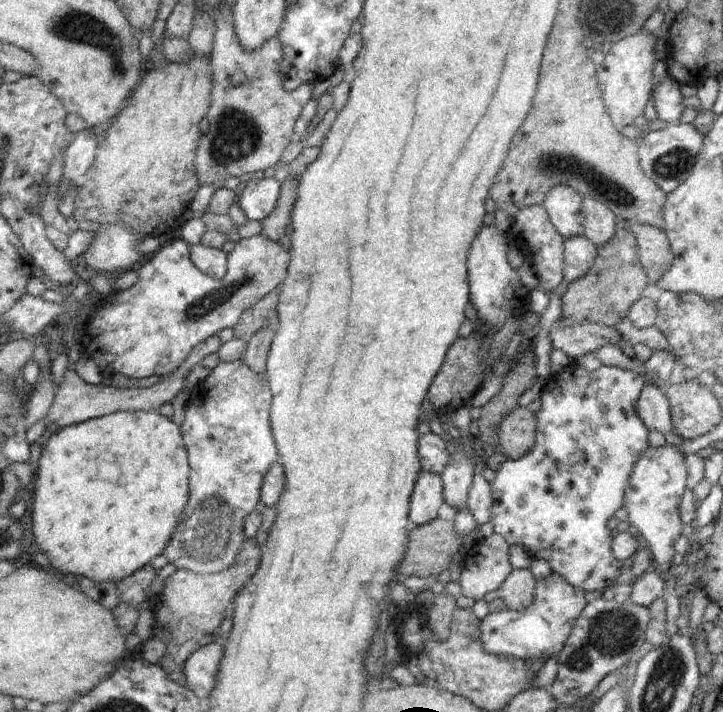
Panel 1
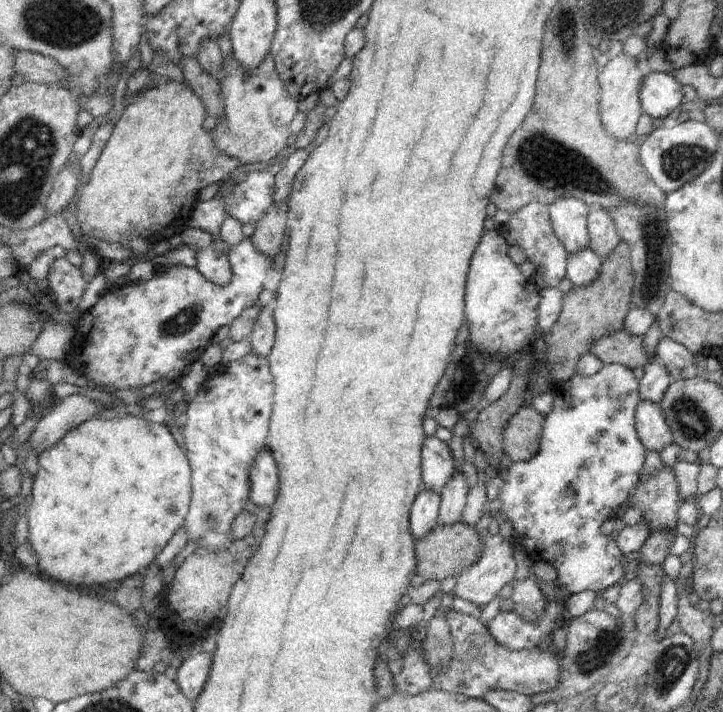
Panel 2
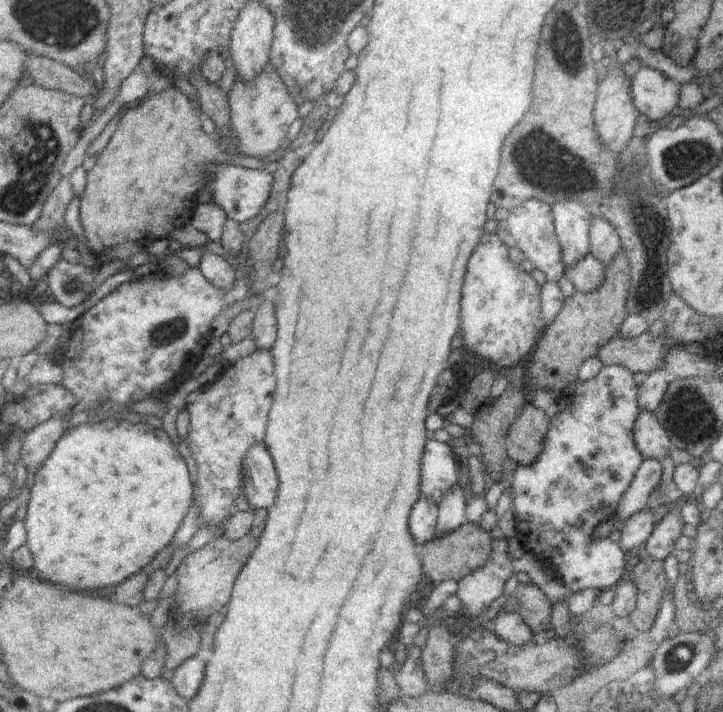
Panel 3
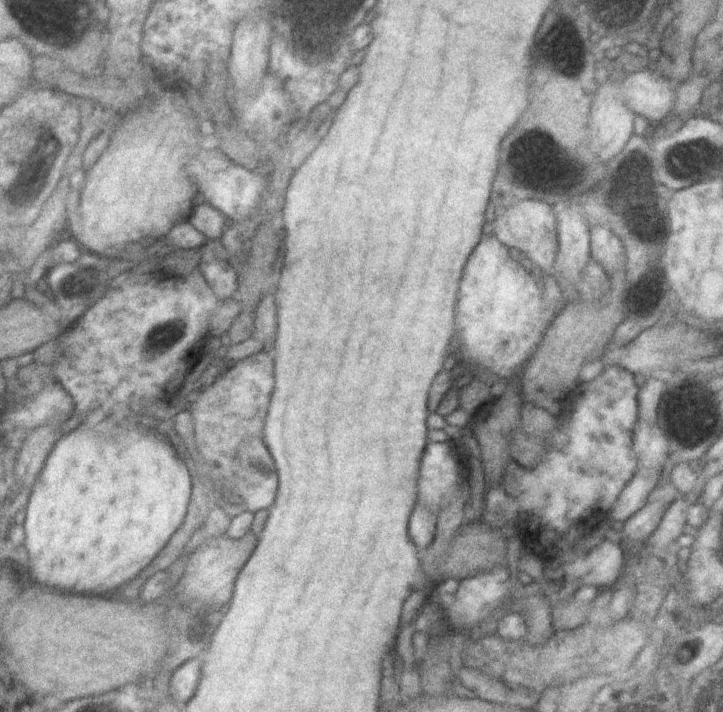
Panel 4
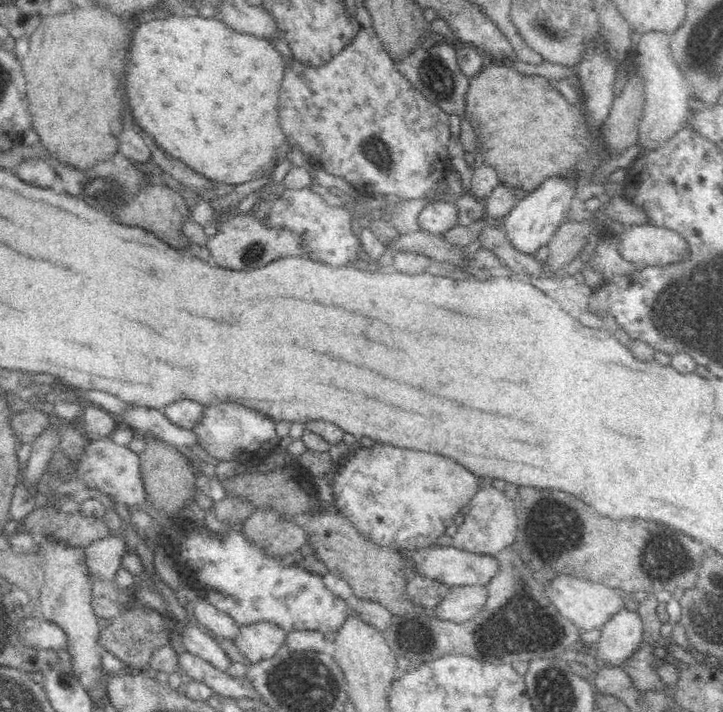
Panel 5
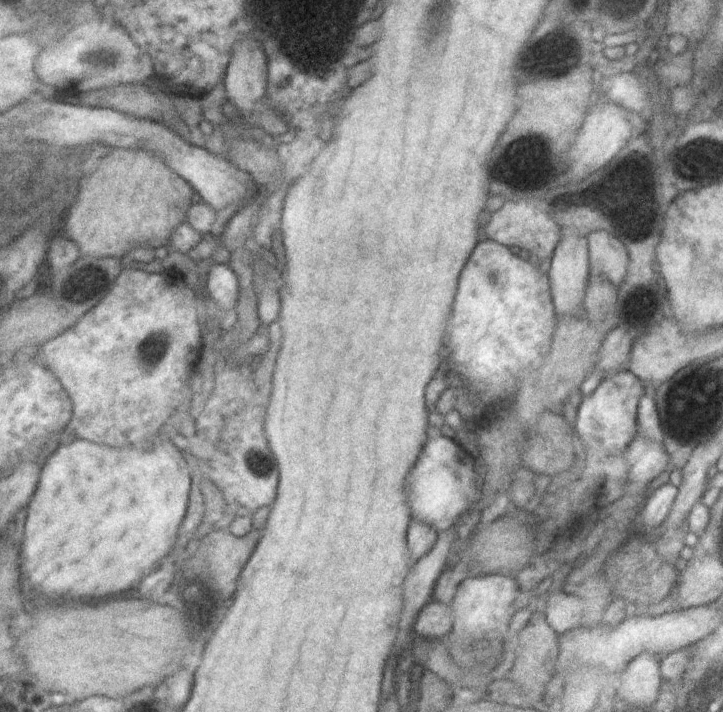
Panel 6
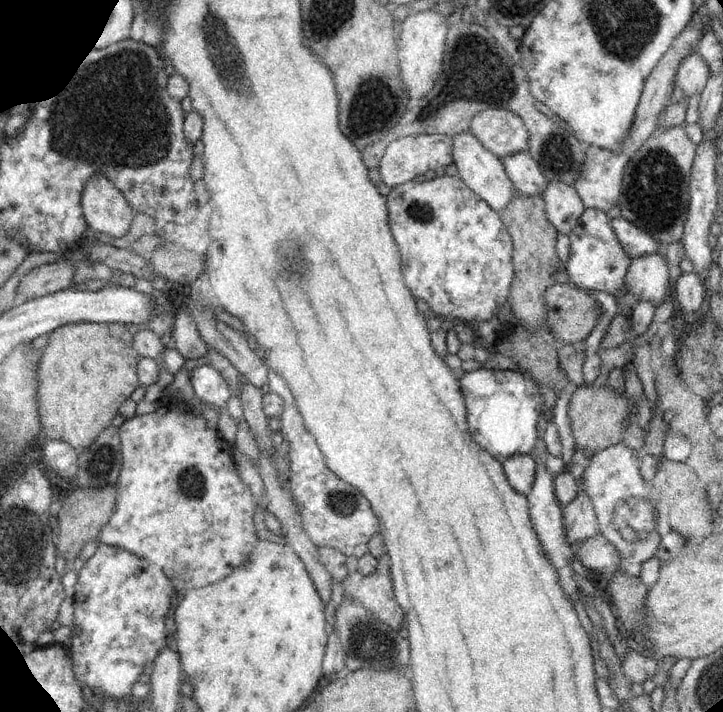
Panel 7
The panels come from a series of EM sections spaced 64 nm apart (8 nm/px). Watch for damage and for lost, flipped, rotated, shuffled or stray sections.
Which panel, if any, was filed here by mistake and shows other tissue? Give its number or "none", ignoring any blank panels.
none

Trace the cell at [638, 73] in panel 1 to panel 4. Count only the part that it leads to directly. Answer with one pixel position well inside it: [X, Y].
[611, 123]

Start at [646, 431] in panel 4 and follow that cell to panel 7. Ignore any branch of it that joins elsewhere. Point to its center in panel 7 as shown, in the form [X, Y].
[648, 279]

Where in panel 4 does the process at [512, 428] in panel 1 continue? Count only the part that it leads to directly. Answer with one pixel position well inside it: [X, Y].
[536, 438]

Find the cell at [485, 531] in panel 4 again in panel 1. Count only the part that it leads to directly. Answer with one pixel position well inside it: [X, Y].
[432, 548]

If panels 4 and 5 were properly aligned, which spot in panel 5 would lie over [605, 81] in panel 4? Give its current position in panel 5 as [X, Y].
[633, 603]

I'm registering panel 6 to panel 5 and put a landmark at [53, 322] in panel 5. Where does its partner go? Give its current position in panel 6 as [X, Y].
[331, 665]

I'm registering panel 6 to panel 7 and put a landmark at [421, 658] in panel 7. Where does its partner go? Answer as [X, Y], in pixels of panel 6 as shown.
[228, 633]

